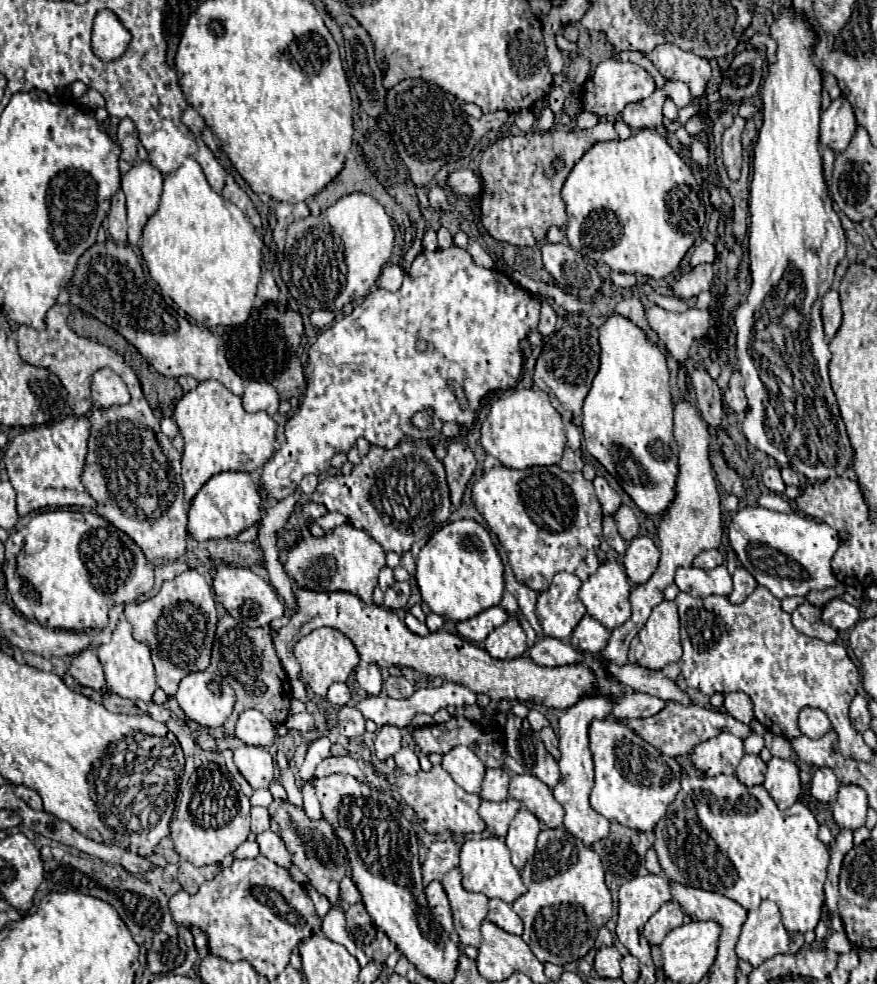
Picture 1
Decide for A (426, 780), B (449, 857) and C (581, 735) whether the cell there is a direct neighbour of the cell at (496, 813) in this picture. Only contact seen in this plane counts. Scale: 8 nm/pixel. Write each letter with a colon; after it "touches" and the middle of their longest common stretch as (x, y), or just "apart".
A: touches (480, 816)
B: apart
C: apart

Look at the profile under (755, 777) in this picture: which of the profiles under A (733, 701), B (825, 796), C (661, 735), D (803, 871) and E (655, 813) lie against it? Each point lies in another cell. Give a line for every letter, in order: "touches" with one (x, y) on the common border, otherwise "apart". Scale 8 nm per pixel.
A: apart
B: apart
C: apart
D: touches (745, 784)
E: apart

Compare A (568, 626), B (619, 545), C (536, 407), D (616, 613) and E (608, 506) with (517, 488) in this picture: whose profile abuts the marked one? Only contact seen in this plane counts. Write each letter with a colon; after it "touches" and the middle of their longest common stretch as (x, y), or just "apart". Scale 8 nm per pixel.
A: touches (560, 572)
B: touches (602, 526)
C: touches (528, 466)
D: touches (592, 572)
E: touches (597, 498)

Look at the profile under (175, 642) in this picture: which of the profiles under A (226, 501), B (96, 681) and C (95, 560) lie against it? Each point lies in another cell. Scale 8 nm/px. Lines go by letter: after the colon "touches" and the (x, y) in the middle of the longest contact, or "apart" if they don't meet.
A: apart
B: apart
C: touches (134, 601)

